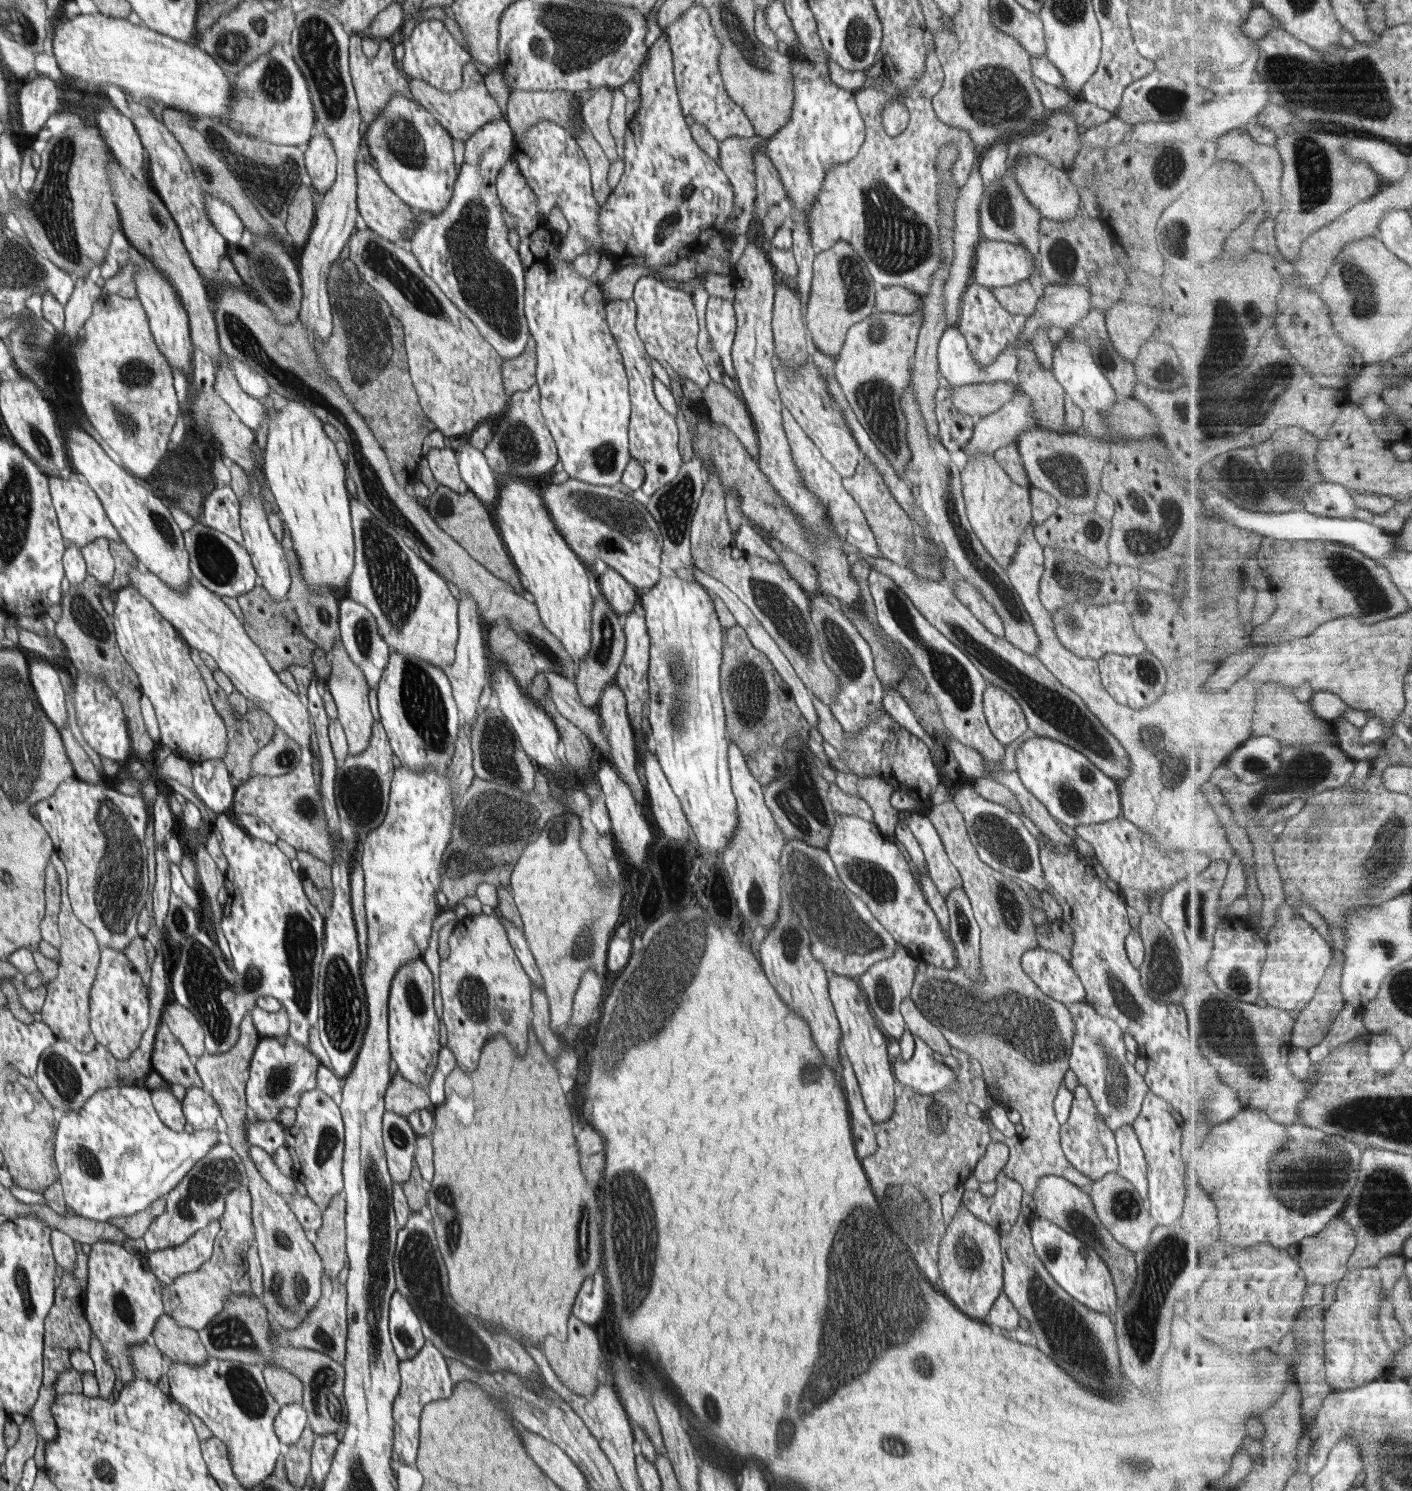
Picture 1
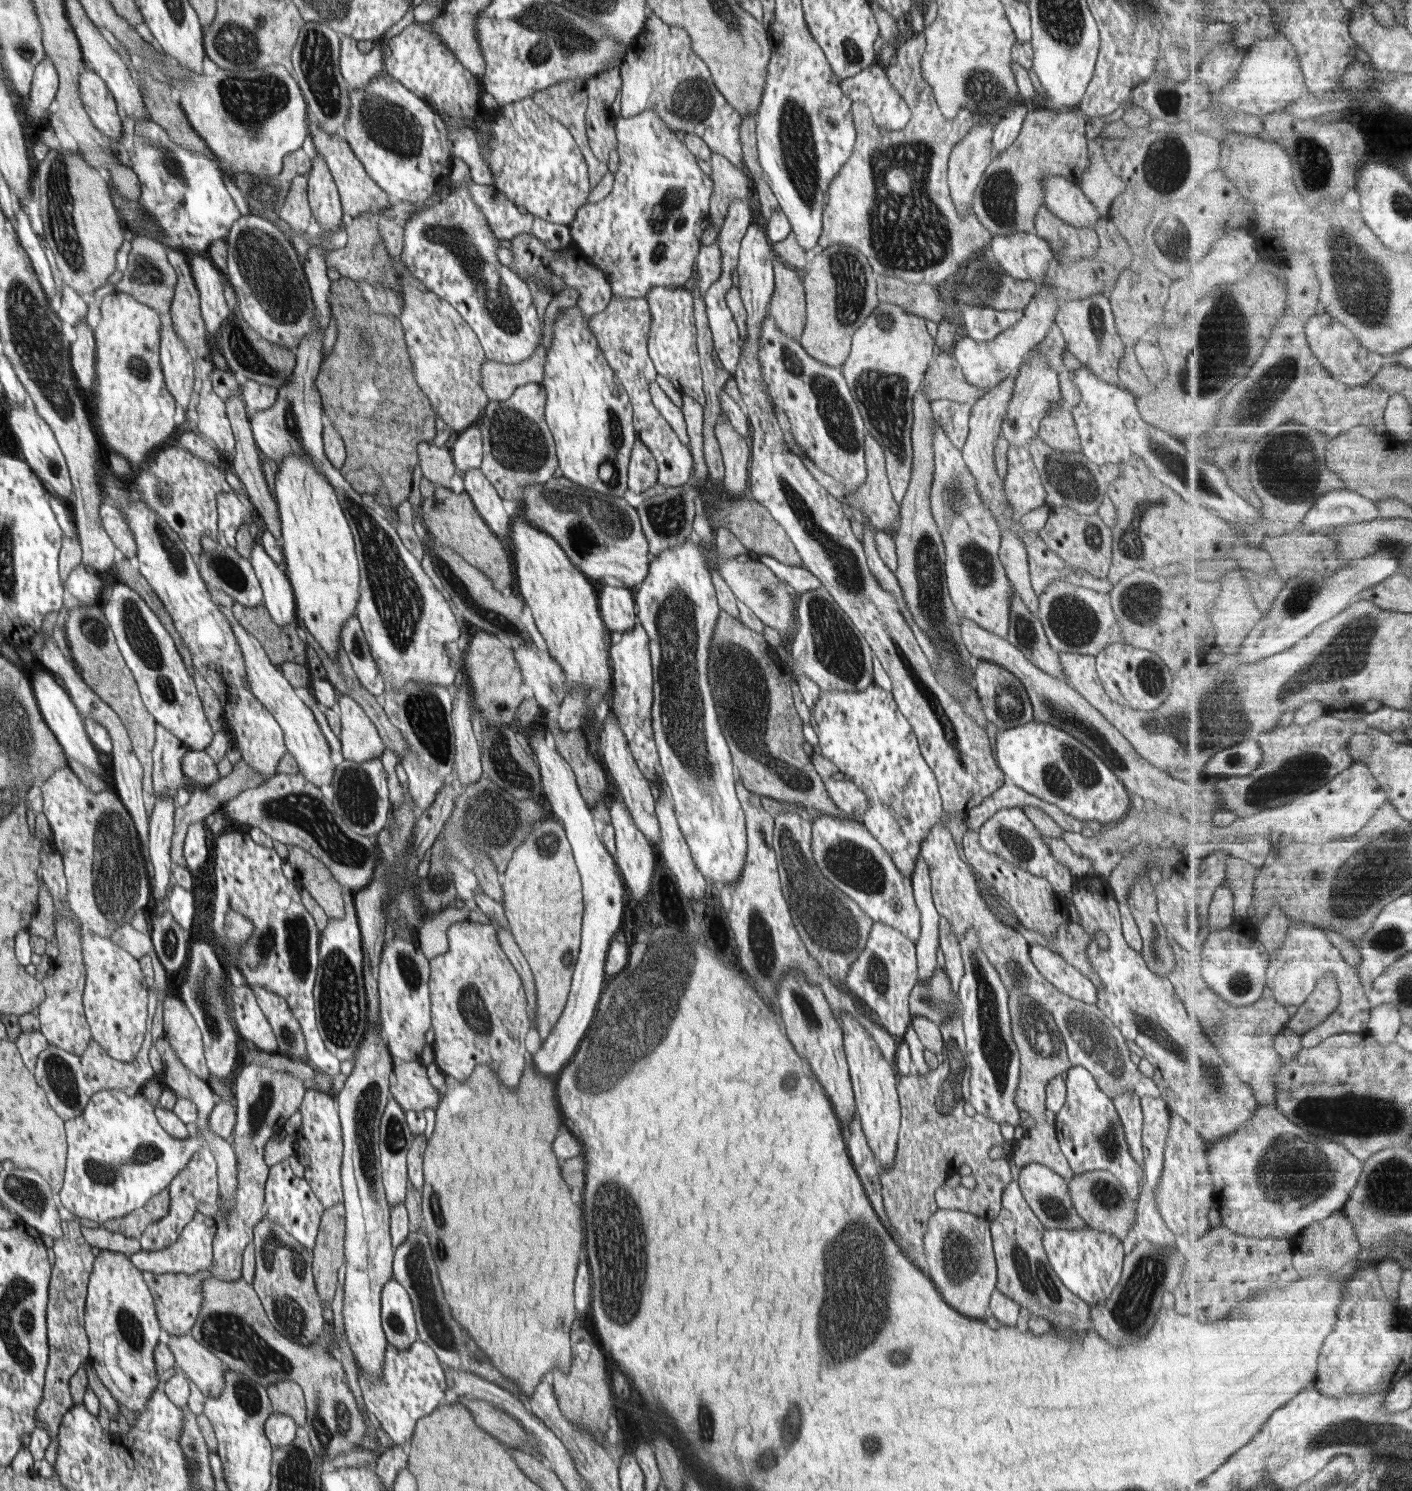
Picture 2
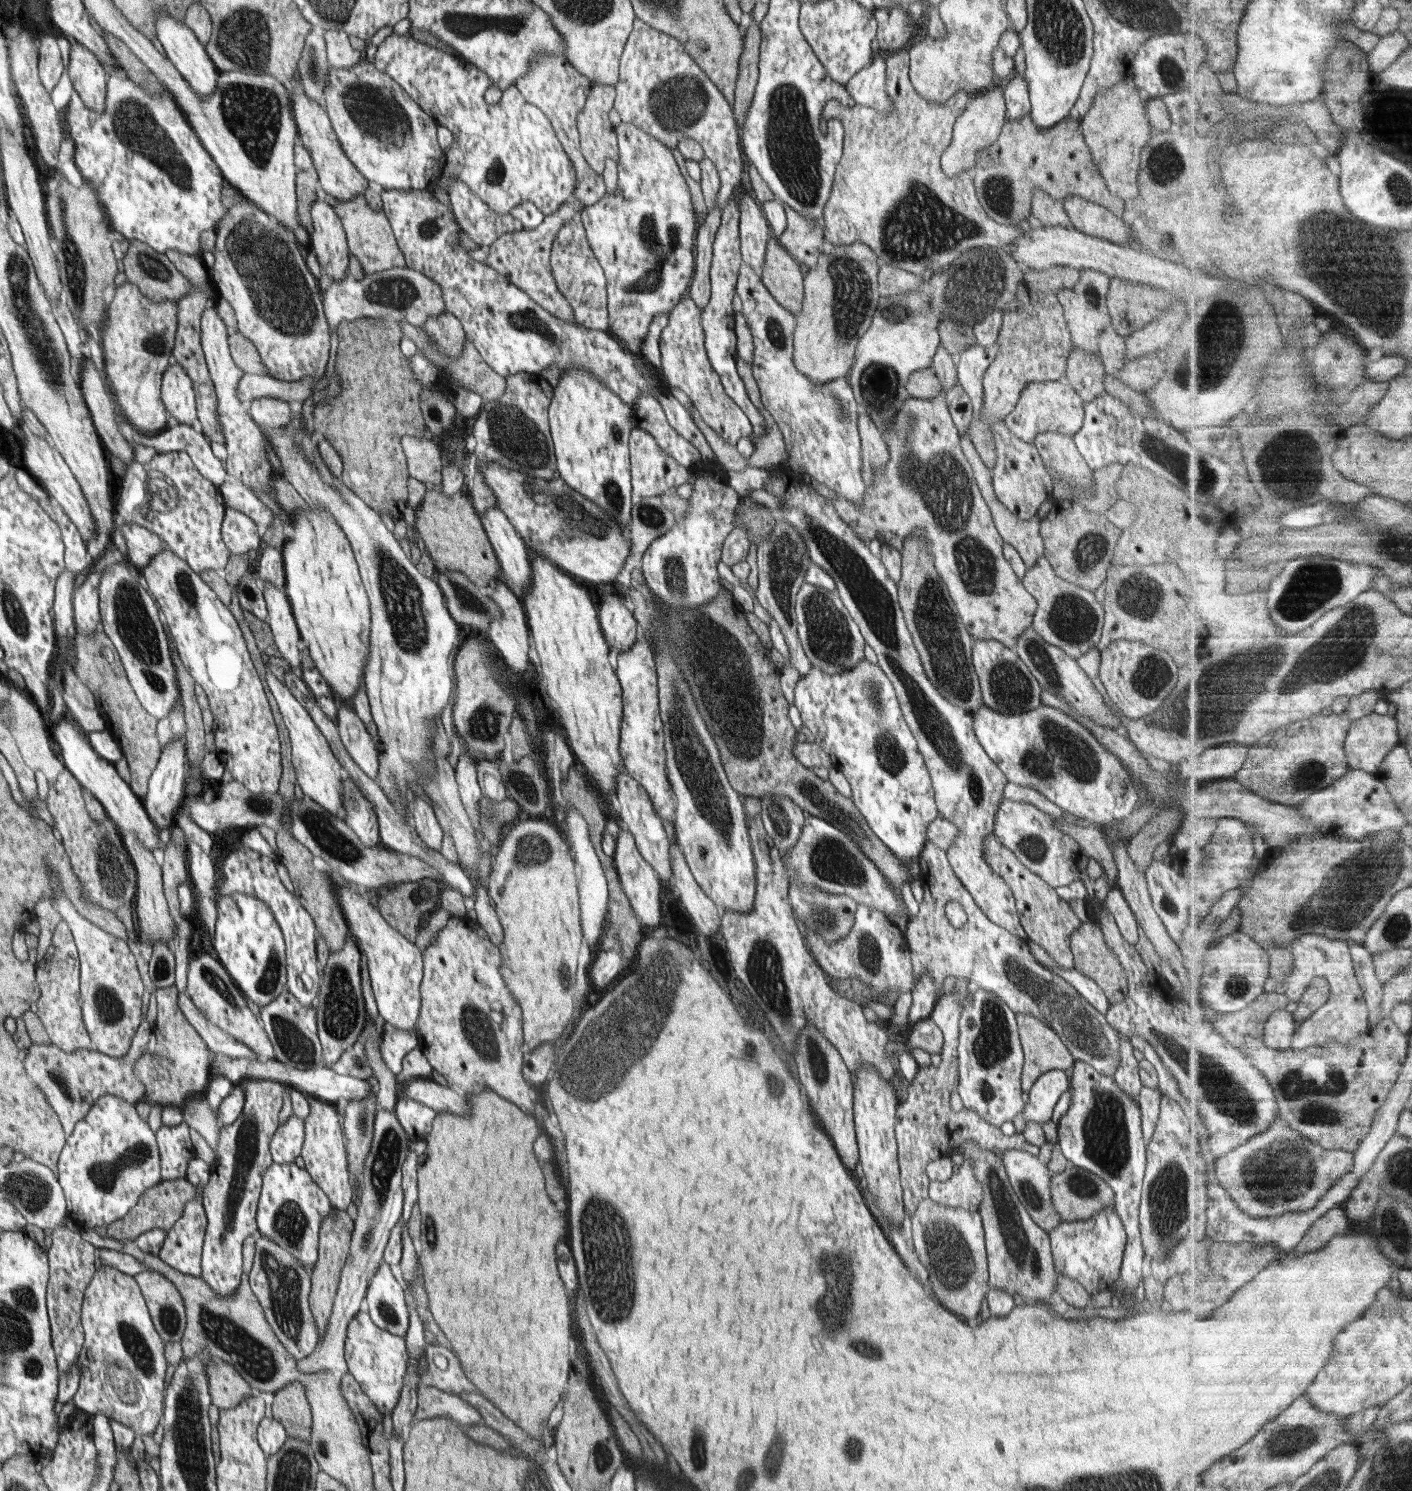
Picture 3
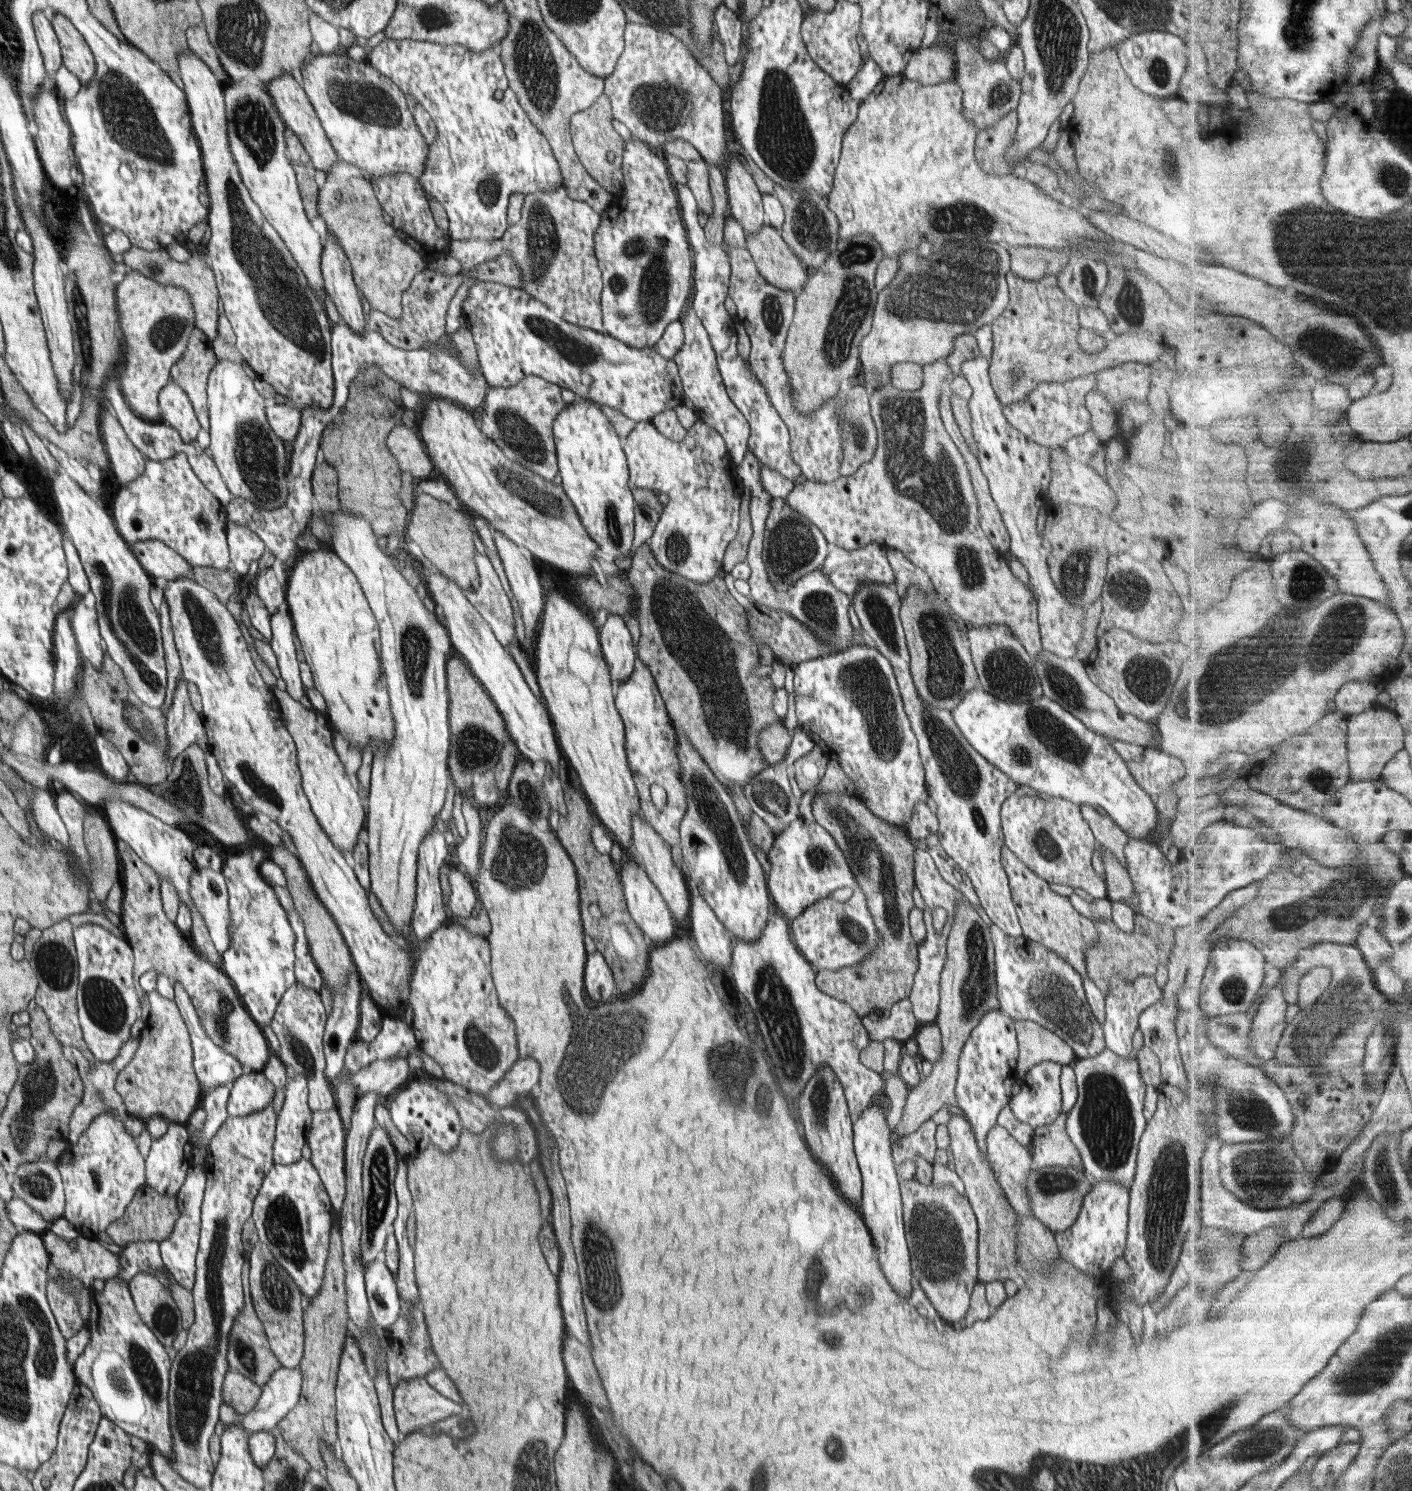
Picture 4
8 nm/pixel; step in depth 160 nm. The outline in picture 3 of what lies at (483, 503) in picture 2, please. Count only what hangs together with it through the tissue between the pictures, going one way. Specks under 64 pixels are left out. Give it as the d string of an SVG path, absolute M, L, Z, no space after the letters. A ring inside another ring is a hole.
M488 508L481 518L487 537L495 550L506 587L522 599L532 584L531 555L519 532L502 510Z

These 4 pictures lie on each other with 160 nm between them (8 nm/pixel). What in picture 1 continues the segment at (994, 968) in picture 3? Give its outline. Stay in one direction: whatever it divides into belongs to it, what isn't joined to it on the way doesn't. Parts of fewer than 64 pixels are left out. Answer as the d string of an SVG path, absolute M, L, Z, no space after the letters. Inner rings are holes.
M899 811L898 815L900 820L909 826L909 829L919 842L927 862L929 875L945 900L952 889L963 888L959 870L948 858L932 821L920 812ZM1085 1002L1067 1004L1071 1017L1075 1022L1075 1038L1069 1057L1070 1070L1076 1073L1079 1082L1086 1087L1094 1101L1099 1116L1103 1118L1105 1125L1114 1133L1125 1124L1133 1124L1138 1113L1141 1111L1143 1100L1149 1090L1145 1078L1138 1074L1136 1068L1126 1059L1126 1047L1124 1046L1123 1030L1107 1016L1098 1014L1094 1007Z

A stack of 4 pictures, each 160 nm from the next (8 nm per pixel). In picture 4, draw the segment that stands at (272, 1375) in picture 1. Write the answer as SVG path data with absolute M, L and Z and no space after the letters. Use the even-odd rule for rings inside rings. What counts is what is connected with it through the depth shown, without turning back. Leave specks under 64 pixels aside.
M332 1211L332 1230L328 1244L328 1256L324 1265L322 1286L311 1303L304 1304L304 1352L300 1368L303 1370L301 1393L296 1407L278 1422L277 1429L286 1444L296 1449L308 1466L326 1475L326 1463L321 1455L322 1442L333 1451L337 1447L335 1416L335 1384L340 1357L345 1345L347 1325L350 1324L345 1297L346 1269L343 1263L343 1242L340 1234L341 1212Z

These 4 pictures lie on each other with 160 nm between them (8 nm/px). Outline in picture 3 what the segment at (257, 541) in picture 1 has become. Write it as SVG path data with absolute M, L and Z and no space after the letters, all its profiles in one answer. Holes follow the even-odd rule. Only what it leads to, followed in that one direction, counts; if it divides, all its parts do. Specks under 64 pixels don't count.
M270 584L261 585L267 606L267 623L273 632L274 642L289 662L291 672L301 665L298 643L301 642L300 627L293 615L293 605L285 590L276 590Z

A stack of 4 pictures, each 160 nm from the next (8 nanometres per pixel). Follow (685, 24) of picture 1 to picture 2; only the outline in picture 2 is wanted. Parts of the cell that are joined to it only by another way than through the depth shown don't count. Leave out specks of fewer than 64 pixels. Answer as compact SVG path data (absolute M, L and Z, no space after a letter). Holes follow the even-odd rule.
M647 9L646 16L642 33L630 42L625 58L618 66L621 72L621 116L628 118L654 110L672 130L698 135L713 153L742 168L742 115L719 93L708 65L693 51L686 30L666 26L652 10Z

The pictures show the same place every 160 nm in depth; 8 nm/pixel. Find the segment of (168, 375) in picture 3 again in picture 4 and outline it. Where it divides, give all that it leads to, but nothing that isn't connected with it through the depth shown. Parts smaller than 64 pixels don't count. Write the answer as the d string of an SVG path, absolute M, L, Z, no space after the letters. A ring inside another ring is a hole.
M169 382L161 390L162 424L176 429L186 443L196 441L201 429L192 400L176 382Z

